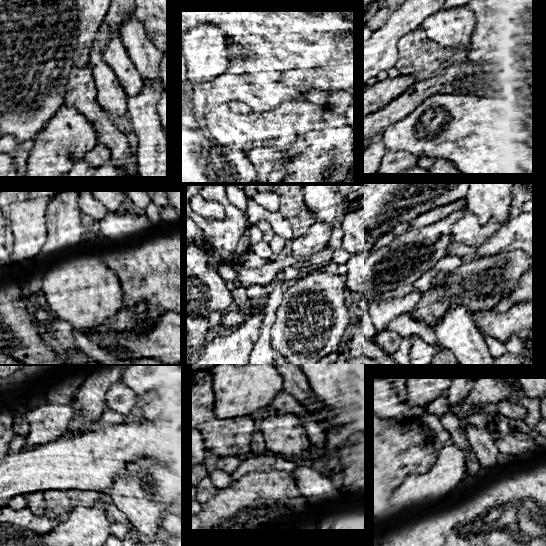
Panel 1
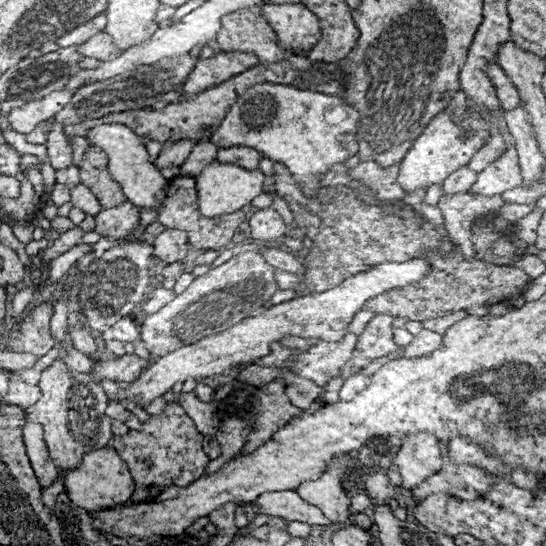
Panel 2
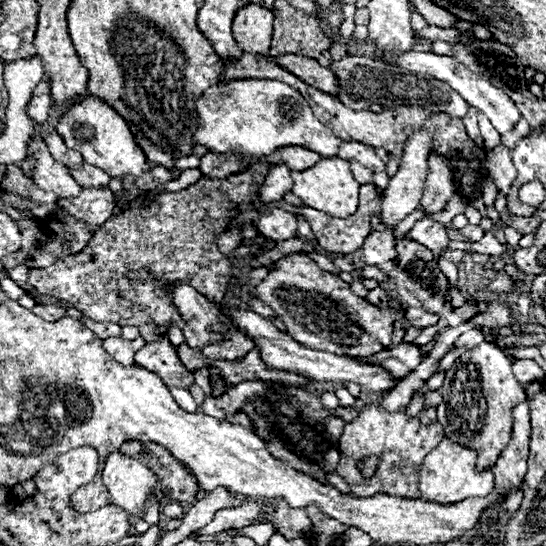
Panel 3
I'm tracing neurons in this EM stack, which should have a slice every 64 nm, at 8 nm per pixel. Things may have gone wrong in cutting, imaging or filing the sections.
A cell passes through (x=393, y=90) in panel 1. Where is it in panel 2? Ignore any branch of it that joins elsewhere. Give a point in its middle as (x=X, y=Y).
(x=225, y=66)

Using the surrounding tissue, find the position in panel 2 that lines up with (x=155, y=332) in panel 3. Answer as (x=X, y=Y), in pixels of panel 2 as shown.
(x=381, y=326)

